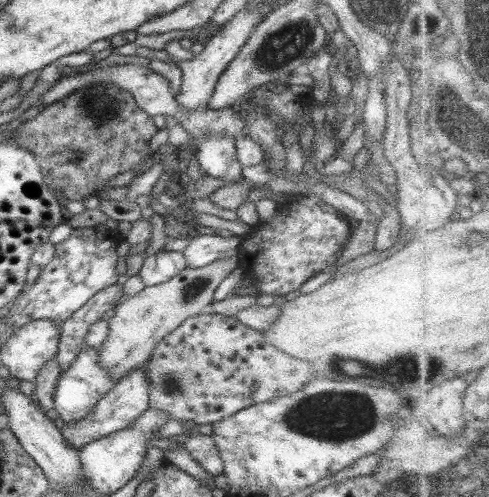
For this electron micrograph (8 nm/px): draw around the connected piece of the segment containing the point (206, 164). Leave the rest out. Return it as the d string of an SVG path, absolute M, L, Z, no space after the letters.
M209 135L196 145L195 158L205 175L231 184L242 178L241 166L236 159L234 140L231 136Z

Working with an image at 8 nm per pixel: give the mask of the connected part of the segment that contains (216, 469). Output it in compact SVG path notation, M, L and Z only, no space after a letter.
M198 433L191 436L188 435L187 441L183 446L187 450L190 459L197 462L201 469L212 476L221 476L221 471L223 471L222 461L210 435Z

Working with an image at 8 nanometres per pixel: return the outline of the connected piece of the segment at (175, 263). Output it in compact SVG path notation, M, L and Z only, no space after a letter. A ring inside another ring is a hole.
M159 250L144 257L138 276L145 287L155 286L174 277L185 268L185 258L181 252Z

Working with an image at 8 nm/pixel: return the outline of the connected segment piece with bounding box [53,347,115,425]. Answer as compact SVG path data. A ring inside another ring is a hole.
M85 347L80 354L71 362L70 366L64 372L60 372L60 376L56 381L53 390L53 412L61 418L63 424L75 423L79 419L83 419L91 407L103 398L115 383L110 382L110 375L105 373L99 367L99 361L96 358L96 350Z

